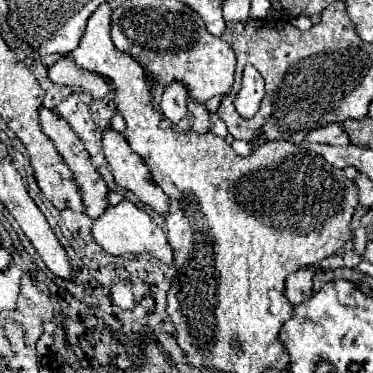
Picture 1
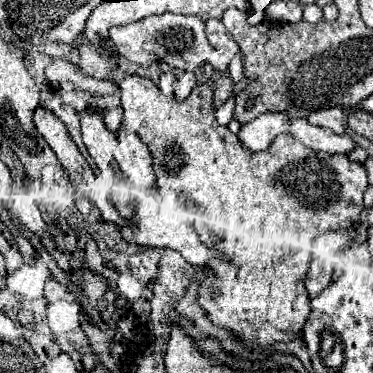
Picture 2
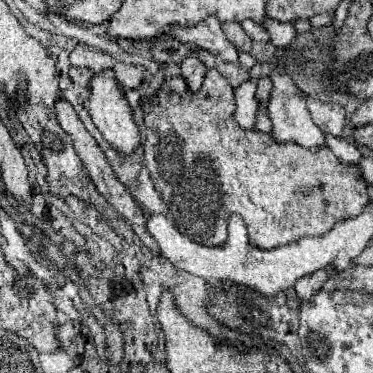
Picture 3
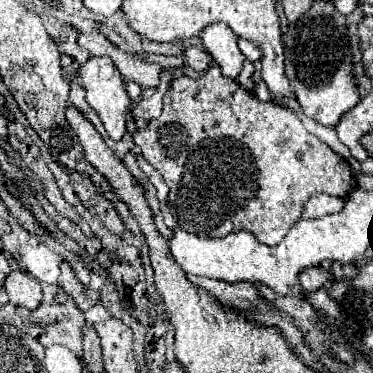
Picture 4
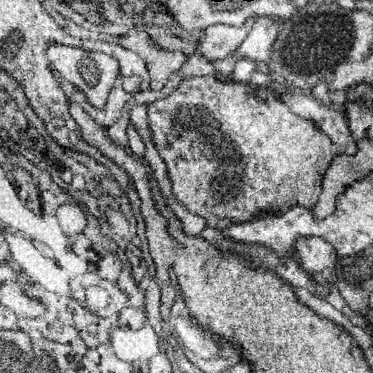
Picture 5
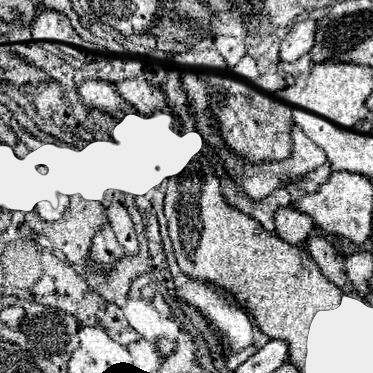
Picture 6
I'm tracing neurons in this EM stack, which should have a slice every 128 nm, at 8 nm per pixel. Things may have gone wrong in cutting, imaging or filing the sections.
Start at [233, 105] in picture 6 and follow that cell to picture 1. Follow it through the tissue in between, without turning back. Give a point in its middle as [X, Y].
[239, 226]

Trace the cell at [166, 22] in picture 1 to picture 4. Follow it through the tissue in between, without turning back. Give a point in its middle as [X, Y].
[220, 40]

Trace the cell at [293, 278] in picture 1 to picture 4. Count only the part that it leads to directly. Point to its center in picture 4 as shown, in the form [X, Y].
[315, 278]

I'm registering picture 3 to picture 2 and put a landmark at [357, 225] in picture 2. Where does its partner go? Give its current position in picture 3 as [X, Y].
[356, 233]

